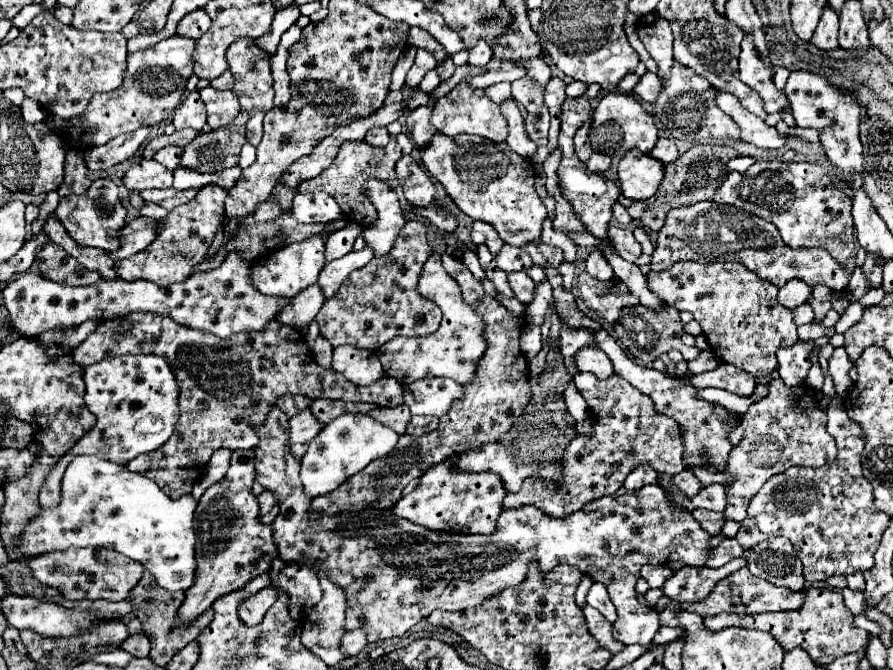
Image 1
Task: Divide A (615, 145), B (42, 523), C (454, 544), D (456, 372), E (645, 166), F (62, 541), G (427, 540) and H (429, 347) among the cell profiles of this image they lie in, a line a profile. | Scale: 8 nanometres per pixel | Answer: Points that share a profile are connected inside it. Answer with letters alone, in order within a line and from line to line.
A
B F
C G
D H
E

